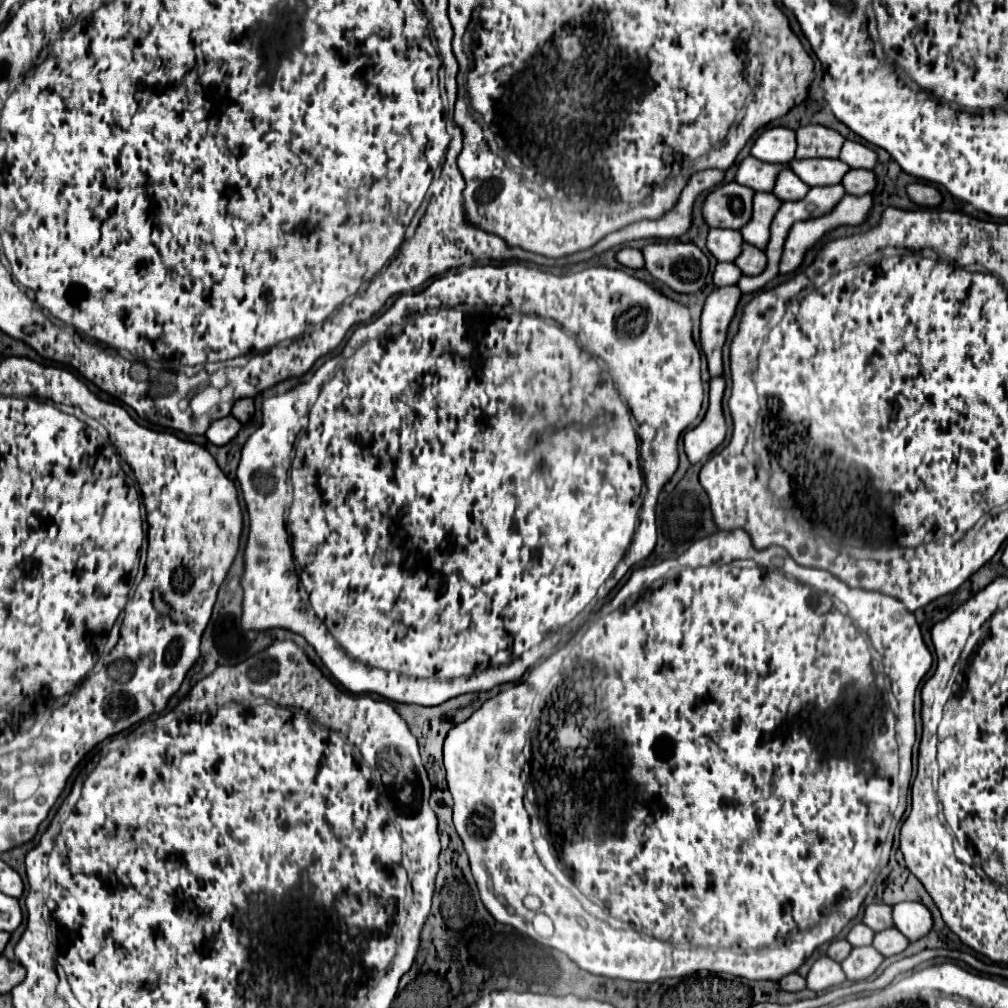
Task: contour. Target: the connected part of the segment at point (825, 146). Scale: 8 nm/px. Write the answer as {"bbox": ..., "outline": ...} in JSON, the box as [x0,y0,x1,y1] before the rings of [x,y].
{"bbox":[796,125,844,159],"outline":[[[806,125],[796,129],[796,159],[806,159],[806,157],[832,157],[836,159],[840,153],[840,147],[844,143],[844,137],[828,129],[824,125]]]}

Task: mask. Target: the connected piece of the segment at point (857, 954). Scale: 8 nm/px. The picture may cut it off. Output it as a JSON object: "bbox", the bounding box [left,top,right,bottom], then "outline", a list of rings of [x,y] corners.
{"bbox":[840,947,882,981],"outline":[[[854,947],[852,953],[840,963],[850,981],[868,979],[882,963],[882,955],[874,947]]]}

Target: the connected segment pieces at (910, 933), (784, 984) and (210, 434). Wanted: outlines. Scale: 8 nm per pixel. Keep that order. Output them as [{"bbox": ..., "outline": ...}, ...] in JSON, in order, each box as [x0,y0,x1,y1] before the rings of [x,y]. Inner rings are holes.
[{"bbox":[892,903,932,941],"outline":[[[898,903],[892,907],[894,927],[908,939],[916,941],[932,929],[932,915],[922,903]]]},{"bbox":[778,973,806,991],"outline":[[[788,973],[788,975],[784,975],[784,979],[778,981],[778,985],[784,991],[800,991],[806,987],[806,979],[800,977],[798,973]]]},{"bbox":[206,415,240,445],"outline":[[[228,415],[224,419],[216,419],[210,423],[210,427],[206,431],[206,439],[214,445],[226,445],[228,441],[232,441],[236,437],[238,431],[240,431],[240,421],[236,421],[232,415]]]}]

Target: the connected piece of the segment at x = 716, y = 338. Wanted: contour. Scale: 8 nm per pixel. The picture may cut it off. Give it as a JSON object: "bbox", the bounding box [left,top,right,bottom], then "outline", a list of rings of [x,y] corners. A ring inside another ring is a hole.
{"bbox":[700,285,740,377],"outline":[[[730,285],[714,287],[704,301],[704,309],[700,315],[700,343],[708,361],[710,377],[722,375],[722,345],[738,299],[740,289],[736,285]]]}

